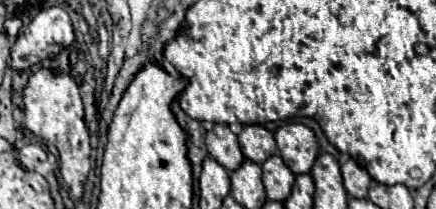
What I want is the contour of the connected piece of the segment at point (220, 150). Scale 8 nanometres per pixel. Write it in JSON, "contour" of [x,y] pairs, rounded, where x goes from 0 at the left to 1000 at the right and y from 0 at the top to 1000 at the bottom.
{"contour":[[[493,593],[470,651],[470,689],[479,737],[521,813],[539,813],[553,794],[557,775],[553,708],[544,651],[525,622],[521,593]]]}

